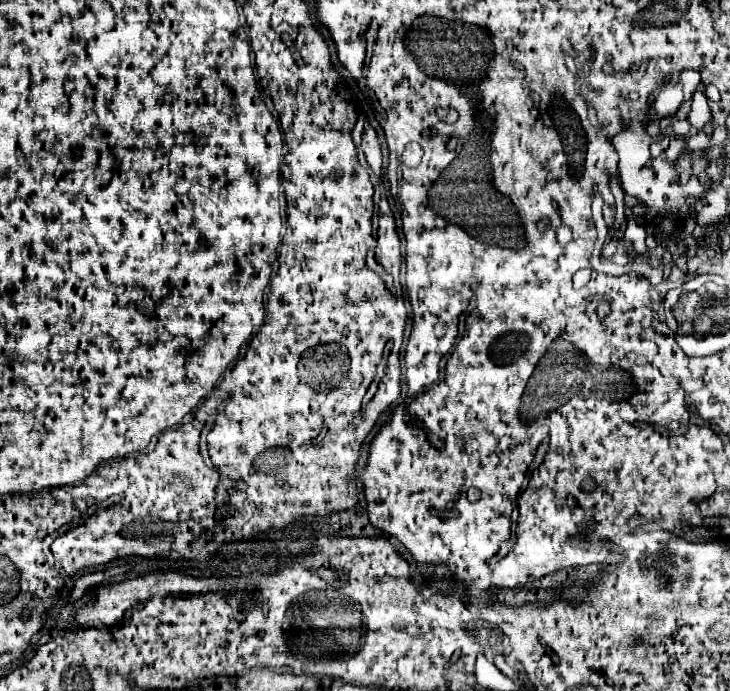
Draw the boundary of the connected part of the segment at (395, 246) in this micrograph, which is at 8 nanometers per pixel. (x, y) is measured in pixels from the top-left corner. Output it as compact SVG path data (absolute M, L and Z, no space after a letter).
M379 203L379 214L379 226L376 234L376 260L394 276L394 283L400 283L401 242L389 203Z

